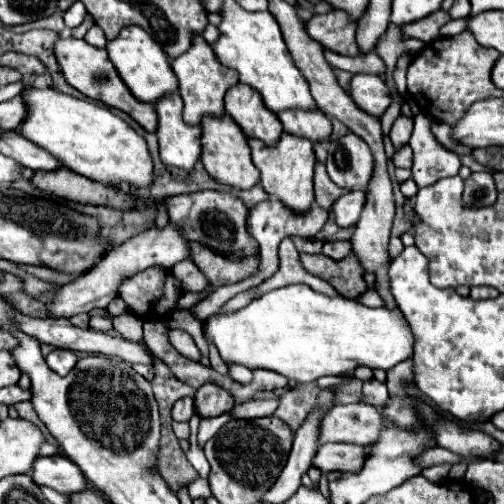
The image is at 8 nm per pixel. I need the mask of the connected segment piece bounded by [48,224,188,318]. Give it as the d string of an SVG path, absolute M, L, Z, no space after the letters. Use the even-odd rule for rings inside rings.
M168 224L164 230L148 228L134 238L126 240L124 244L110 250L92 270L88 270L84 276L80 276L76 282L70 282L62 286L54 298L54 302L48 306L52 318L70 318L80 312L90 312L92 308L106 308L112 298L116 298L116 290L122 284L122 280L134 276L136 272L142 272L150 266L162 266L172 268L176 262L188 258L188 240L172 226Z

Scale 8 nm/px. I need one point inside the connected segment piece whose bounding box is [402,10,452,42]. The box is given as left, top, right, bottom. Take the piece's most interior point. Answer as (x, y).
(426, 29)

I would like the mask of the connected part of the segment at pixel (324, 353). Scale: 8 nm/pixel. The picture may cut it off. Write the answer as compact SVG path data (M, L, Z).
M290 284L284 288L276 288L266 292L264 296L252 300L248 306L236 312L218 312L204 320L202 324L204 336L218 348L222 360L226 364L242 364L250 370L272 370L286 376L290 382L314 382L320 376L340 376L350 374L358 366L382 368L388 370L398 362L412 356L412 332L398 310L388 308L368 308L354 300L346 300L342 296L328 298L324 294L314 292L306 284Z

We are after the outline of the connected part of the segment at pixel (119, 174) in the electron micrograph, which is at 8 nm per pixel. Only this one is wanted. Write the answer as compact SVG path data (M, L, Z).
M28 86L22 90L20 98L26 100L26 120L22 120L18 132L40 148L46 148L54 158L62 160L66 168L108 186L122 182L150 186L152 160L146 140L106 106L74 98L56 88Z

